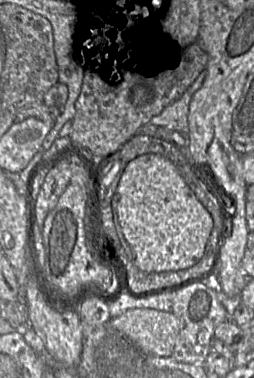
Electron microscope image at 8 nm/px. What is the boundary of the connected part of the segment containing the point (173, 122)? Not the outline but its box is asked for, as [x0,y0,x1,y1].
[149,69,206,135]

